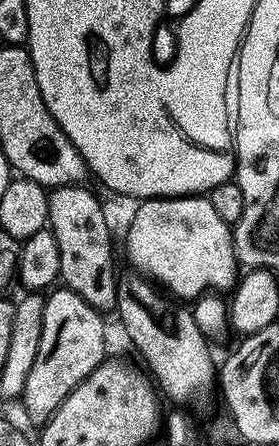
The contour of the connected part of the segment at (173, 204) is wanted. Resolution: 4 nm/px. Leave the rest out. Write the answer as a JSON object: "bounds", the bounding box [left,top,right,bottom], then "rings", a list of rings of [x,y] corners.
{"bounds":[129,195,238,301],"rings":[[[188,195],[182,199],[146,199],[138,207],[129,227],[129,259],[147,278],[162,283],[171,294],[192,301],[206,293],[217,293],[213,291],[232,292],[238,286],[233,232],[219,217],[212,198]]]}

